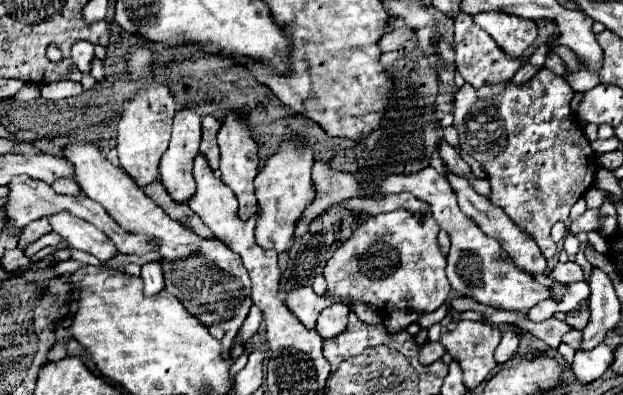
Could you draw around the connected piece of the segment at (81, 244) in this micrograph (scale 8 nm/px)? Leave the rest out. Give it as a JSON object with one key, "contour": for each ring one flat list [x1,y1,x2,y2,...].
{"contour":[[59,213,59,215,51,215,49,223,55,233,59,233,63,239,69,241,69,247,73,249,87,251,103,263,117,255,113,241,101,229,97,229,95,225,83,219,75,219,71,215]]}

